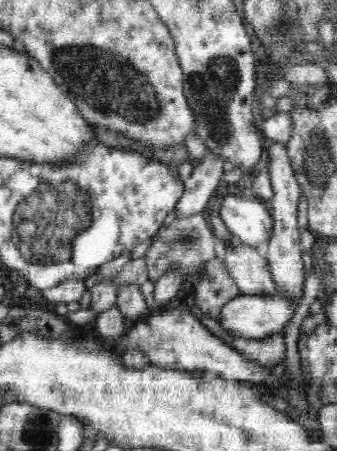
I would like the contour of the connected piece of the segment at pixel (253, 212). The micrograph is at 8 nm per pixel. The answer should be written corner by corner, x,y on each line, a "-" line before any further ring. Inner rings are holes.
237,191
230,192
223,199
219,214
239,242
263,251
272,235
273,219
267,202
240,198

